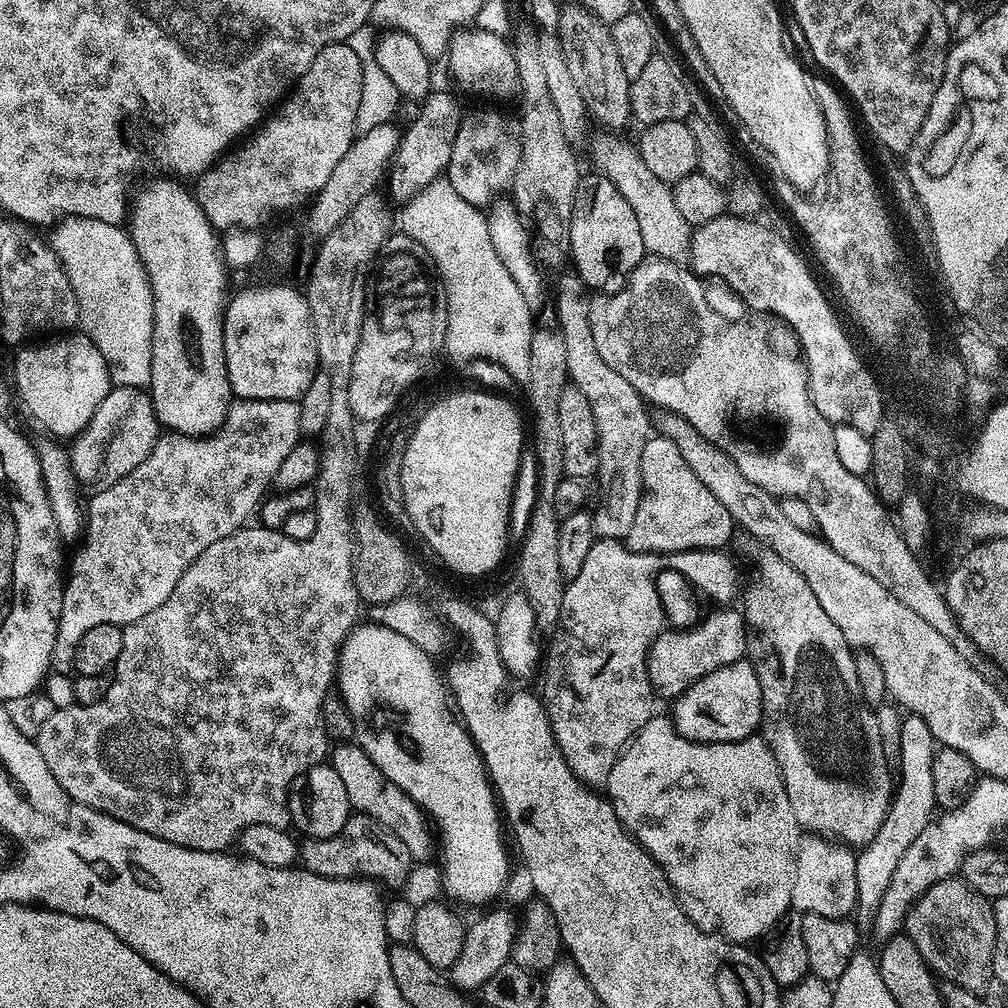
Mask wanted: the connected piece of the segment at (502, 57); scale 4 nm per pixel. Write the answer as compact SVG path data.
M481 28L457 29L449 40L447 60L457 84L472 94L482 94L494 100L513 101L520 93L520 79L511 45L499 33Z

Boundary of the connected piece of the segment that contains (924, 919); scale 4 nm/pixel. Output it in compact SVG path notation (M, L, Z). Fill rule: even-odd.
M949 878L939 880L917 898L907 918L904 919L903 931L918 946L918 954L928 963L937 977L954 982L968 992L987 993L988 983L993 983L992 963L996 945L996 910L993 901L980 892L975 892L963 879Z

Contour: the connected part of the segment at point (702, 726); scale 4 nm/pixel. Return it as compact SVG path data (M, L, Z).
M745 658L706 674L677 696L670 719L679 736L699 744L729 744L745 740L762 724L762 690L751 660Z

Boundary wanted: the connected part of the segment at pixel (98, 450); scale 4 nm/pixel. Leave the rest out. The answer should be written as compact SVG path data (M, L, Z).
M113 386L97 406L94 418L90 418L83 432L75 437L74 467L85 485L107 486L141 464L161 435L162 425L156 417L151 395L142 388Z

